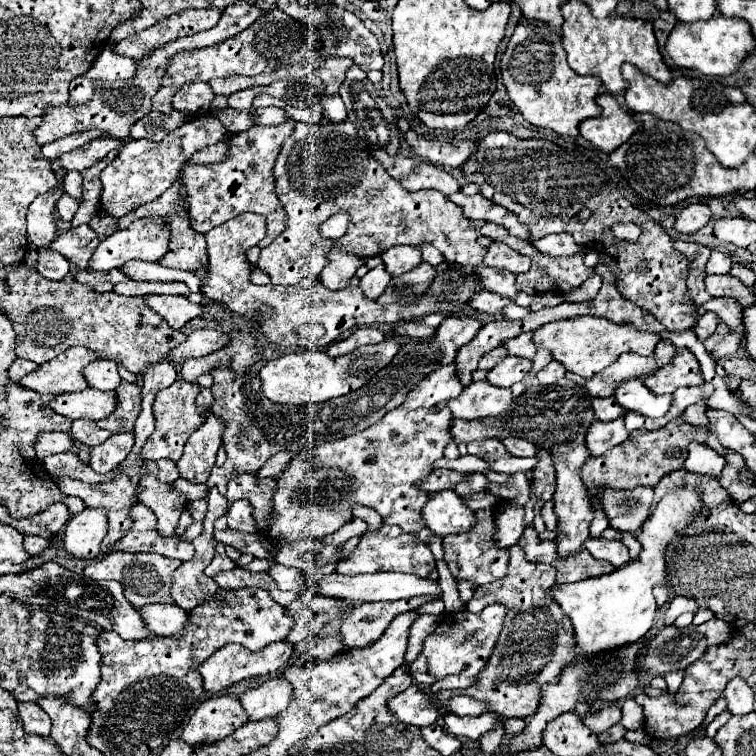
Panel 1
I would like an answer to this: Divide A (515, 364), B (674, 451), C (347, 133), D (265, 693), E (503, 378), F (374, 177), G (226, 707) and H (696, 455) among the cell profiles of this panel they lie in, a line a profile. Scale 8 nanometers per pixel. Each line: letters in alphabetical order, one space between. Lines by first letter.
A E
B
C F
D
G
H

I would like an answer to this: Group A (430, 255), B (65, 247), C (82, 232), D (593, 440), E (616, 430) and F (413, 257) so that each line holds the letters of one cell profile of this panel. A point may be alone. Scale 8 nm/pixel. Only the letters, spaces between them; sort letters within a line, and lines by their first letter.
A
B C
D E
F

